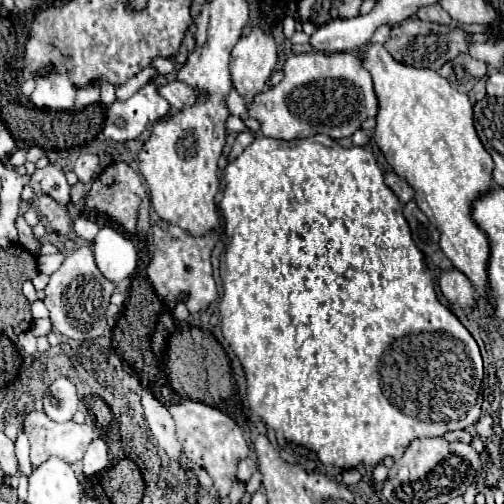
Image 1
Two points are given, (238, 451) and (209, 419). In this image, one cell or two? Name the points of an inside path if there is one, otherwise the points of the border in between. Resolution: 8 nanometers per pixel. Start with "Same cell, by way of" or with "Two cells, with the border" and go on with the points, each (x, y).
Same cell, by way of (215, 443)

